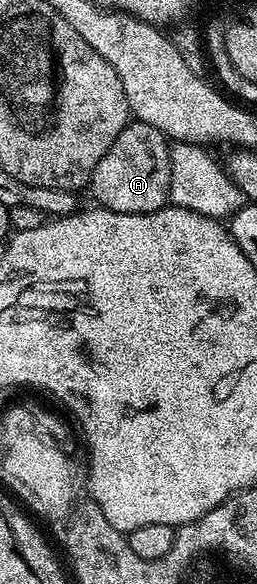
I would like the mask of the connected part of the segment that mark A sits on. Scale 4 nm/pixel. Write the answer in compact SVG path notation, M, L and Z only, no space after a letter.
M138 121L128 122L125 129L109 145L109 153L97 161L97 169L93 169L89 192L96 199L98 206L105 211L116 211L126 215L144 215L168 206L171 197L171 147L166 135L162 135L153 125Z

